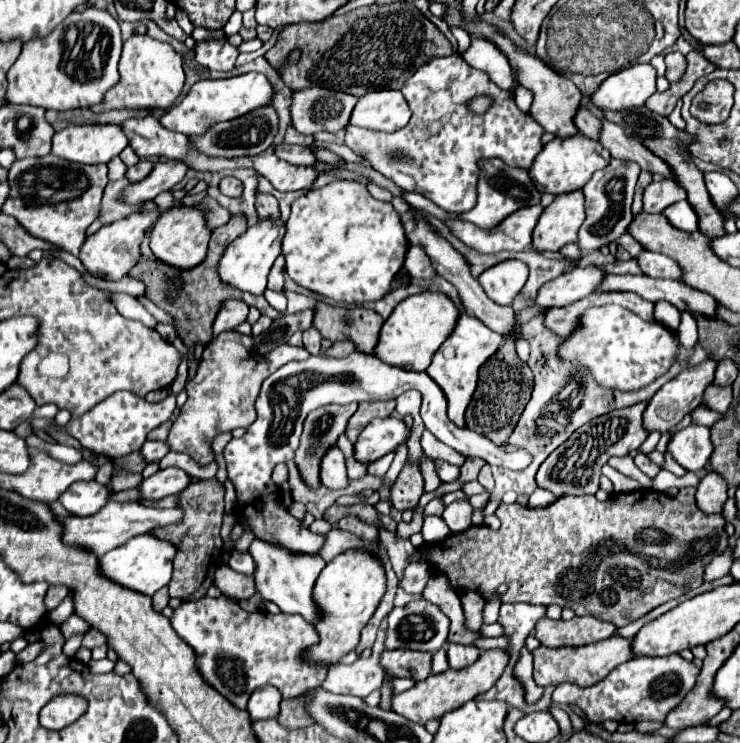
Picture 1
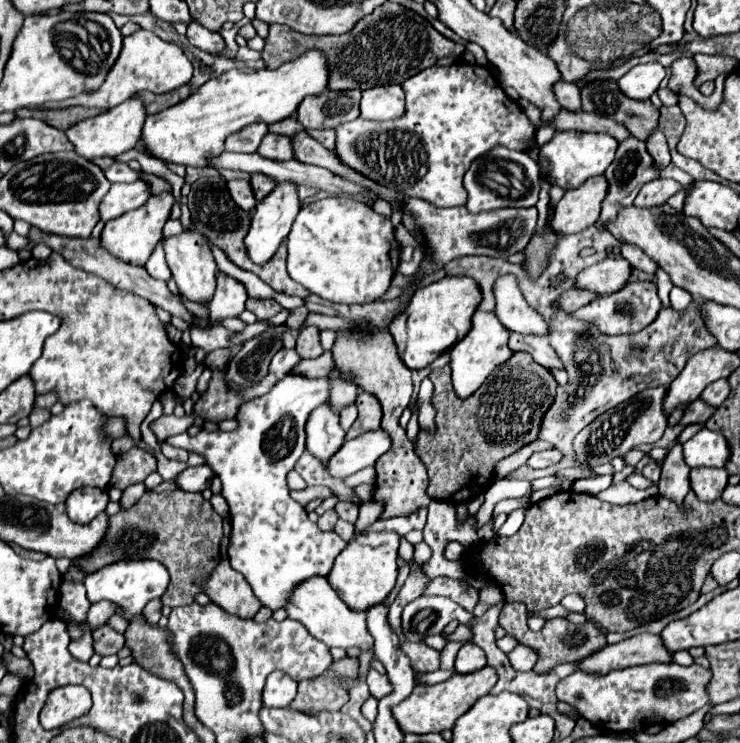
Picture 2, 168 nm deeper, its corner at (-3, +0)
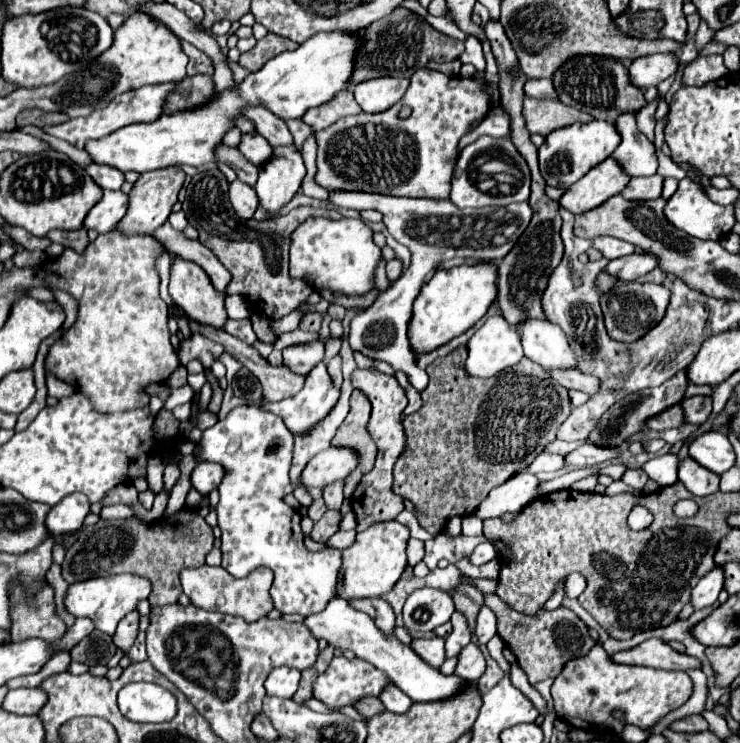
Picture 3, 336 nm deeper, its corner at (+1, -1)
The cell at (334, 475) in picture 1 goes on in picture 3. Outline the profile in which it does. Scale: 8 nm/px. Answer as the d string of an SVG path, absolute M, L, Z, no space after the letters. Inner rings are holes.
M320 362L308 376L304 388L282 402L264 402L266 410L280 414L296 436L308 434L318 422L322 422L338 402L340 392L334 388L326 366Z

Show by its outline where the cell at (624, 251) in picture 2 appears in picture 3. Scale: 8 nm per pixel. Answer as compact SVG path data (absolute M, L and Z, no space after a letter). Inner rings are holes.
M600 236L594 240L594 246L604 254L604 258L614 260L614 258L622 258L622 256L630 256L634 254L634 246L618 240L618 238L610 238L610 236Z

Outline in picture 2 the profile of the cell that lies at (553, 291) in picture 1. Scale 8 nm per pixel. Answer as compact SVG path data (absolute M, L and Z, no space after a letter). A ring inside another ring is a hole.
M622 257L604 259L604 261L584 269L576 279L576 287L590 289L598 295L610 295L610 293L620 291L628 283L632 269L634 267Z

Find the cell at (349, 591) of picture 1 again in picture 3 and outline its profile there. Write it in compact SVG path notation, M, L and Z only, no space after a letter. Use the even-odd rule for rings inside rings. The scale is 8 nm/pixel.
M396 520L378 522L376 526L358 532L356 542L350 548L342 550L342 568L340 580L336 584L336 594L344 600L354 600L354 598L376 598L392 590L392 586L398 582L400 574L408 564L406 560L408 538L410 538L408 528Z

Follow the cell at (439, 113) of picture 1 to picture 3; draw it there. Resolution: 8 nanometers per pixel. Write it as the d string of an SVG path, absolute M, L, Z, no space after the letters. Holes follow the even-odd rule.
M420 68L412 74L410 86L402 100L380 114L358 114L348 116L344 120L334 122L326 130L316 132L318 144L318 172L316 182L328 190L360 190L360 192L376 192L376 194L392 194L392 196L408 196L408 198L434 198L448 200L450 198L450 178L460 156L458 142L466 136L476 122L482 122L490 110L490 96L486 92L486 84L472 78L448 76L438 70ZM410 106L412 114L408 118L398 118L398 112Z

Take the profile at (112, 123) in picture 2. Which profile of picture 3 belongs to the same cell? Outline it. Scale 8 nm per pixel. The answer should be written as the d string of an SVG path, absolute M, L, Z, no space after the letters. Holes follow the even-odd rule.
M164 84L164 86L142 86L140 90L132 90L128 94L120 94L116 96L106 108L102 110L94 110L90 116L86 118L72 118L60 126L44 126L42 130L48 132L50 136L56 136L56 138L62 138L66 142L70 142L72 146L84 150L86 146L86 140L92 140L92 138L104 138L132 122L152 122L156 120L160 114L162 114L162 106L164 106L164 98L168 96L168 90L172 90L174 84Z

